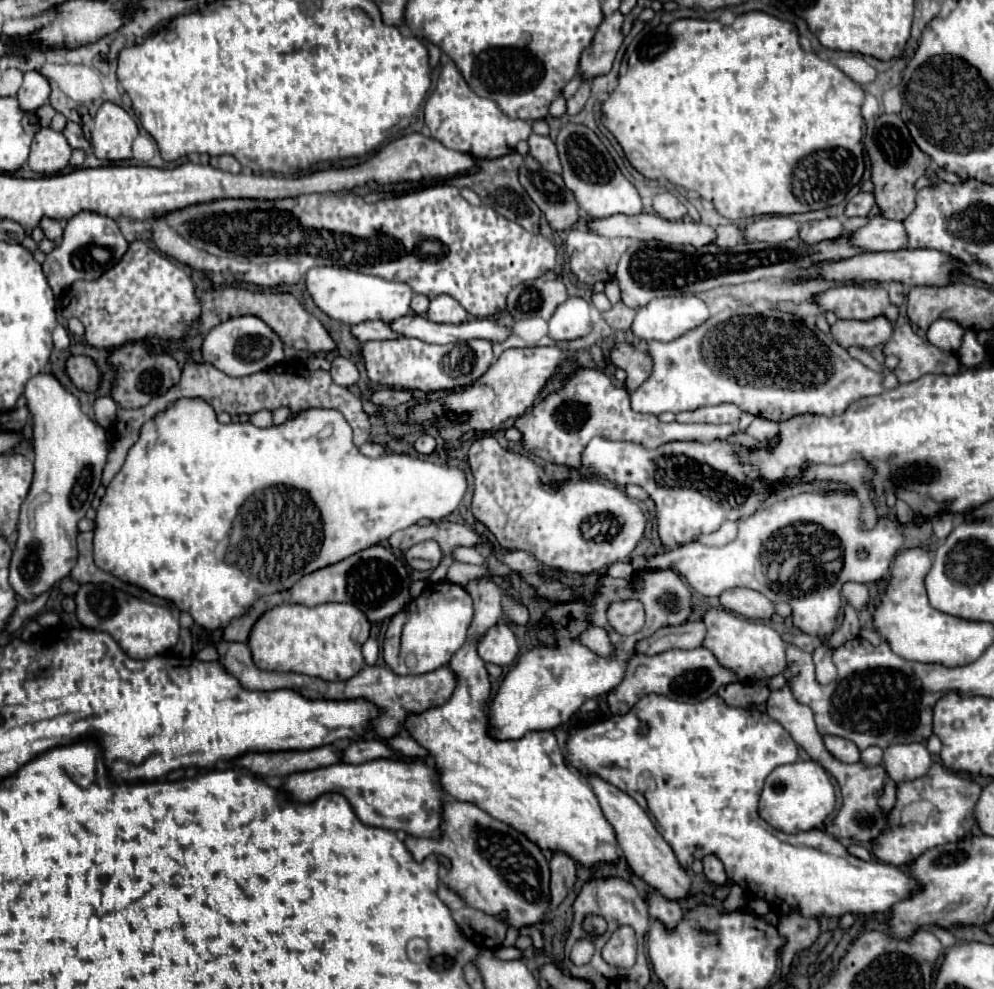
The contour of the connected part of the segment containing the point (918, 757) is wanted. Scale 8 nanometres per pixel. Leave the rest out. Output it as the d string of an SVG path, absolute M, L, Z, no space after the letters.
M899 743L883 749L883 765L895 783L911 781L927 773L931 755L923 743Z

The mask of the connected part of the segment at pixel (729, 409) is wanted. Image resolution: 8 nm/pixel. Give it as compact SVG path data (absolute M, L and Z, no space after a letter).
M721 403L715 407L701 407L699 411L679 413L677 423L737 423L741 409L733 403Z

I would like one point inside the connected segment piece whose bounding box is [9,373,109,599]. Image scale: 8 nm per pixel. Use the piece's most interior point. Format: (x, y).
(70, 448)

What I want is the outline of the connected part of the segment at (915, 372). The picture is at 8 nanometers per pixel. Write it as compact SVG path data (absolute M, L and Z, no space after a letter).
M909 323L895 327L891 339L883 347L883 355L895 355L899 359L899 365L893 371L899 383L915 381L927 373L953 375L961 369L955 353L933 347L929 341L921 339Z

